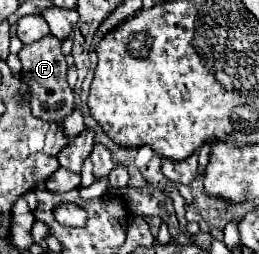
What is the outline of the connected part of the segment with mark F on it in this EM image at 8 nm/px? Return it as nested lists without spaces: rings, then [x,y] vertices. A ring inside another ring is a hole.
[[[45,36],[43,40],[23,46],[19,52],[21,64],[23,64],[23,80],[31,86],[31,108],[33,116],[41,120],[63,120],[67,114],[75,110],[75,96],[73,90],[67,84],[67,62],[61,52],[61,42],[55,36]]]

